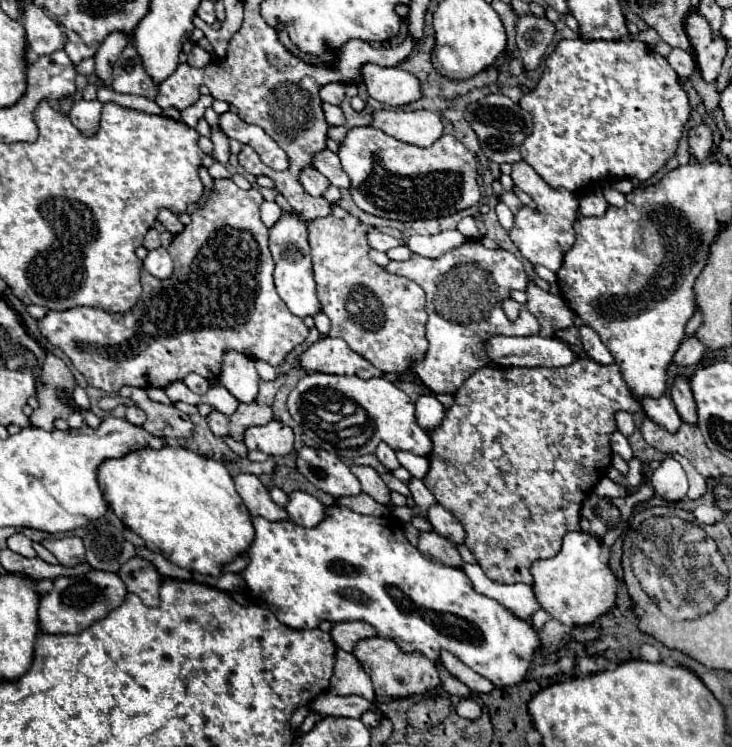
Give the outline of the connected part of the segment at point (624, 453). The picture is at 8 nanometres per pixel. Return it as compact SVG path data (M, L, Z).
M618 430L610 436L610 448L612 448L612 452L614 452L614 454L622 456L626 462L630 462L630 460L632 460L630 444L628 444L628 440L626 440Z

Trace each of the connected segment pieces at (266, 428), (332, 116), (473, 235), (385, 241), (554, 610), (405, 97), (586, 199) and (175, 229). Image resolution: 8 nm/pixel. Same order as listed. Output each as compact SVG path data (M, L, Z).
M270 420L264 426L246 428L242 442L248 450L260 450L272 456L284 456L294 448L294 434L278 420Z
M324 102L324 104L322 104L322 110L324 110L324 118L326 118L328 124L332 124L332 126L344 124L344 114L342 114L340 106L334 106L334 104Z
M464 216L464 218L458 222L458 230L460 230L466 238L470 238L470 240L478 240L478 238L480 238L480 232L478 232L472 216Z
M368 234L368 242L372 248L380 248L380 250L390 250L394 246L400 246L400 240L388 236L388 234Z
M584 530L568 532L556 556L536 560L532 564L532 576L532 588L540 606L568 626L594 622L596 618L606 614L616 602L618 580L608 562L608 546L598 536L592 536Z
M364 64L360 74L370 98L382 104L402 106L420 98L418 78L398 66L384 68L378 64Z
M588 192L580 200L580 214L584 216L602 216L608 208L608 202L604 200L602 192Z
M162 208L162 210L160 210L158 220L160 220L160 222L162 222L162 226L164 226L168 232L172 232L172 234L178 234L178 232L184 228L184 224L178 220L178 216L176 216L176 214L172 214L172 212L170 212L170 210L166 210L166 208Z

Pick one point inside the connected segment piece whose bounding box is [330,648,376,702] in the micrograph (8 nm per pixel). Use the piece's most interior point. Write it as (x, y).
(349, 677)

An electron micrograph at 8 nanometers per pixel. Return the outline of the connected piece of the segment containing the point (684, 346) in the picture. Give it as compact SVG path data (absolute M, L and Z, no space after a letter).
M692 334L692 336L688 336L688 338L682 340L680 348L674 354L674 362L682 364L682 366L698 364L702 360L702 356L704 356L704 350L706 350L704 344L698 340L696 334Z

